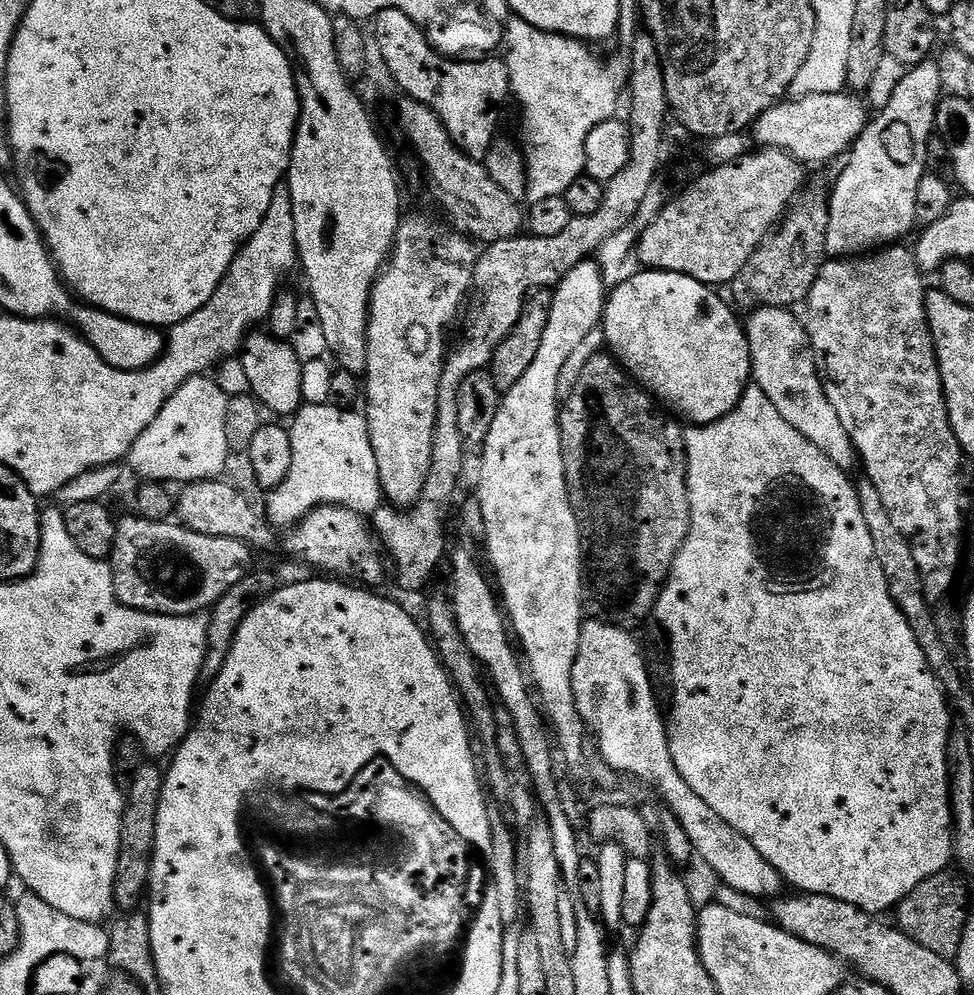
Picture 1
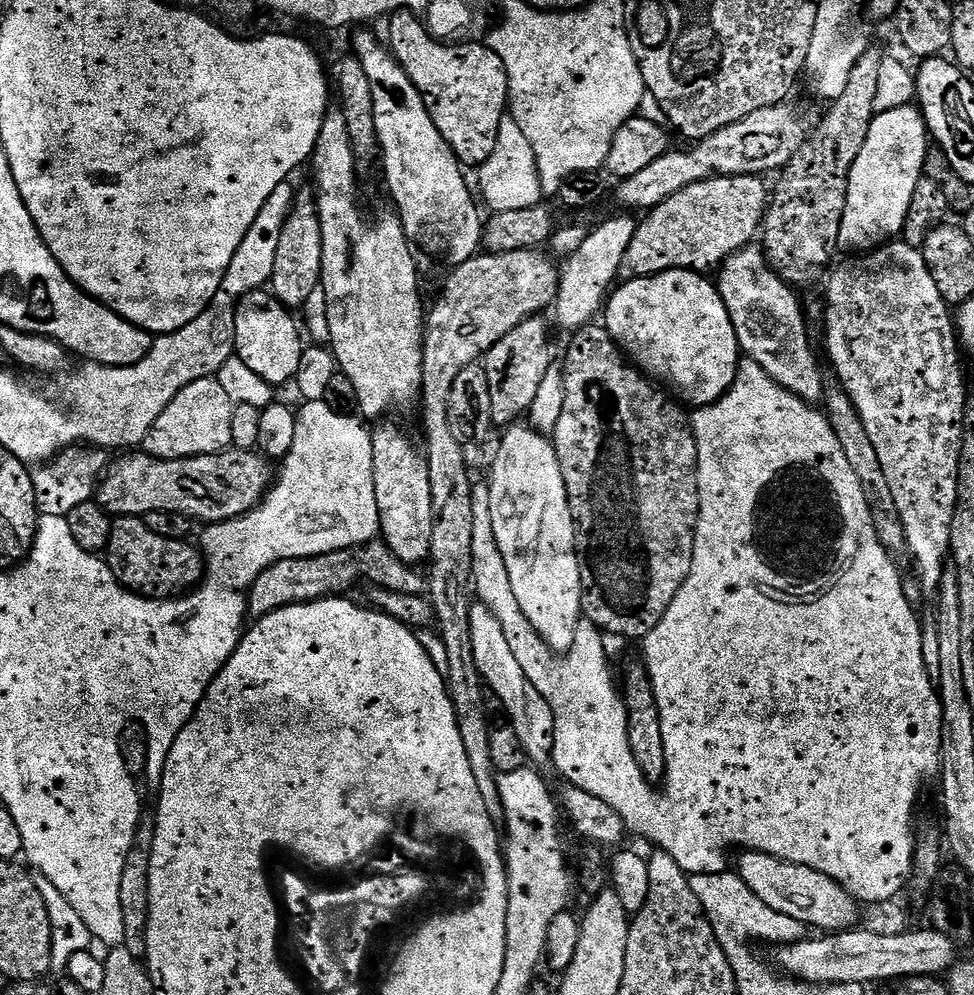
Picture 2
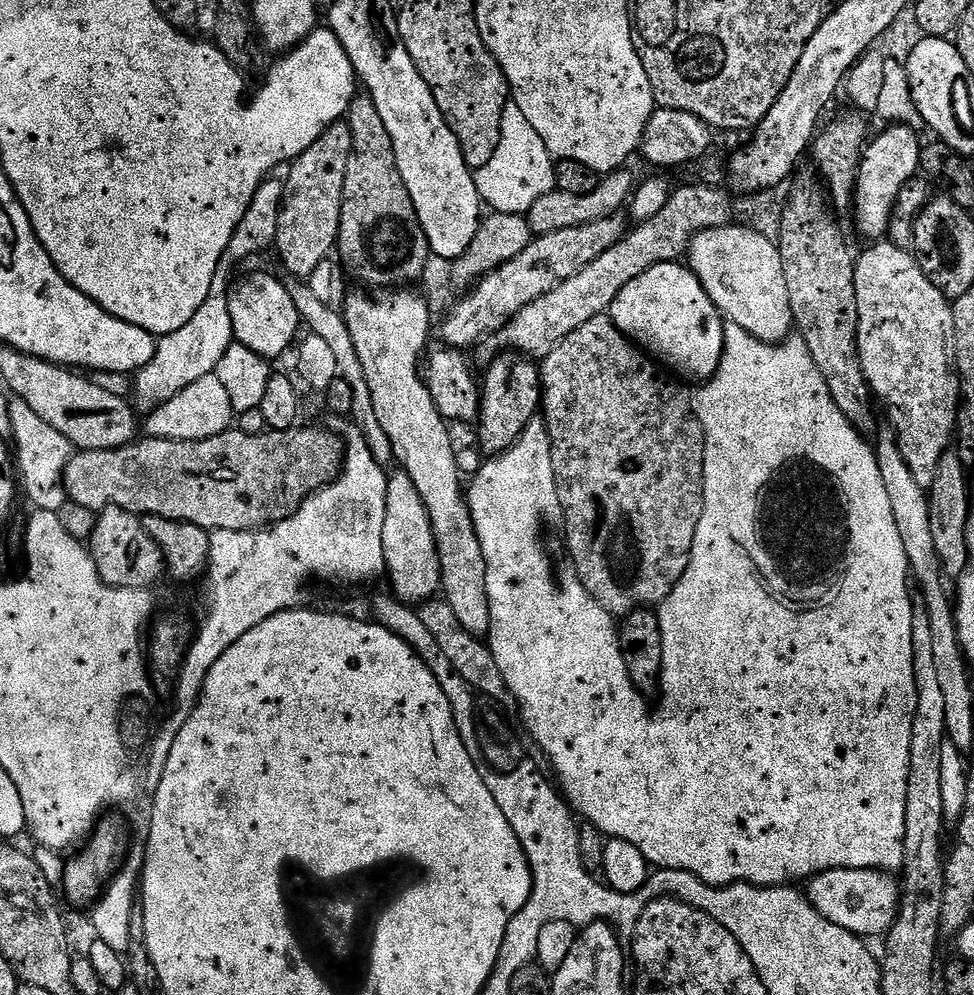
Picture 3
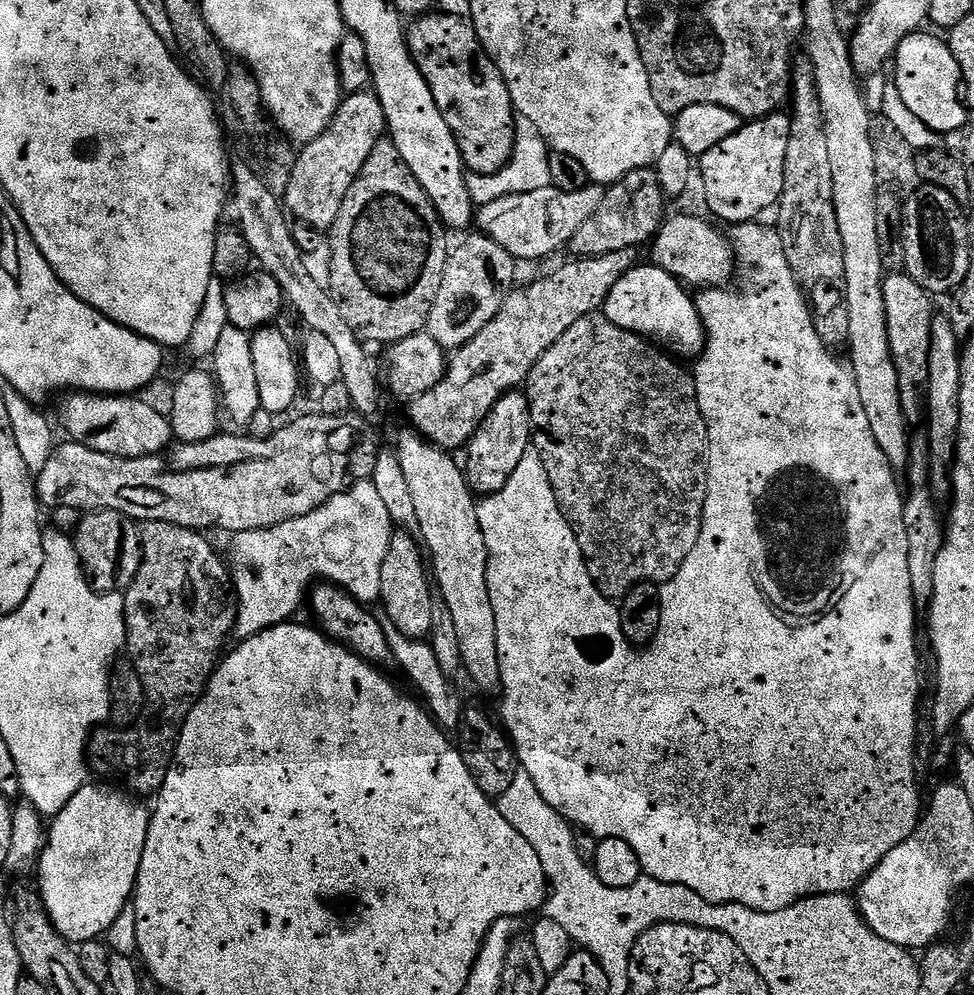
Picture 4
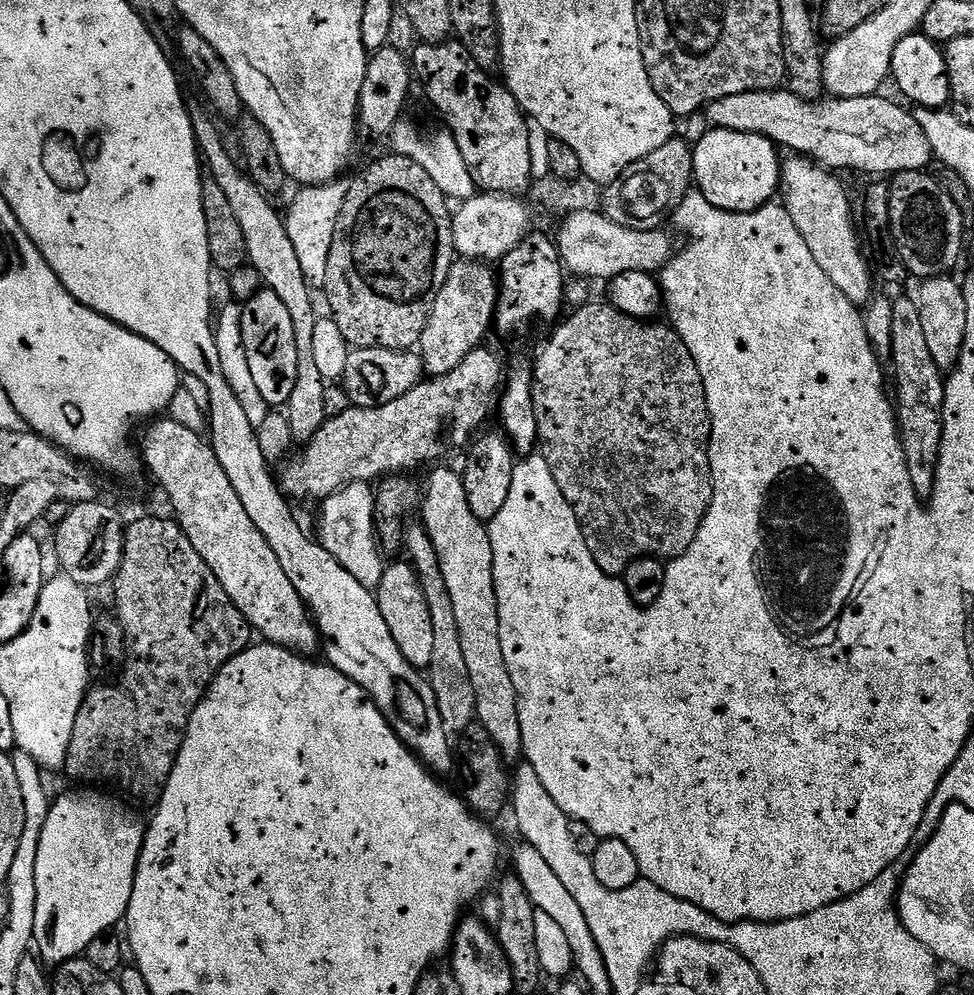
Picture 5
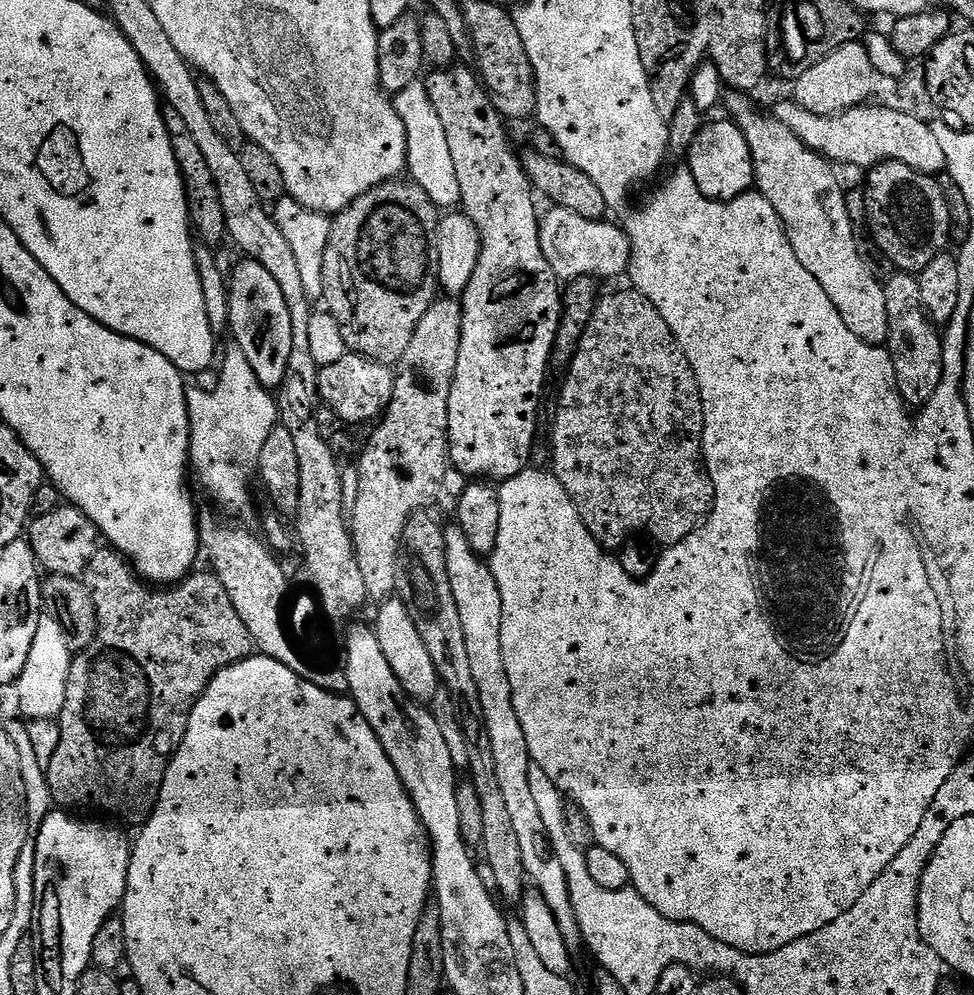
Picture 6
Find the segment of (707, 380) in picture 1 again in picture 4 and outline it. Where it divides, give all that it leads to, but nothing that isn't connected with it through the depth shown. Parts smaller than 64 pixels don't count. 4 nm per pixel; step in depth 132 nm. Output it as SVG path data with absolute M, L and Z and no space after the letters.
M651 262L643 264L614 282L614 290L610 290L604 300L602 315L614 322L614 326L622 326L622 330L630 330L645 340L655 342L673 357L700 357L708 335L704 333L704 323L696 309L693 293L666 270Z

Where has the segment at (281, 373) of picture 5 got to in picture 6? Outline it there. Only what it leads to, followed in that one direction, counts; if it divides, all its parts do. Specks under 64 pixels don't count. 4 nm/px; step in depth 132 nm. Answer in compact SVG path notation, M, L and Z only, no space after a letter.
M244 258L241 261L241 264L230 272L228 280L230 332L231 335L236 335L235 347L242 354L246 354L248 361L255 366L256 372L264 381L265 388L276 390L286 378L286 370L290 366L290 350L294 342L290 306L286 306L286 298L282 296L282 289L278 281L274 278L274 274L270 274L270 270L266 270L266 266L251 258Z

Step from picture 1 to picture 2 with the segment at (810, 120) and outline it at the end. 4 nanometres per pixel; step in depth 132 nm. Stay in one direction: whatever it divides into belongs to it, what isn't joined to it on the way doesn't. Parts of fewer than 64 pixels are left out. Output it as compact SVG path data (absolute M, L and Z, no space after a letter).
M785 102L766 106L762 110L756 110L754 114L710 134L705 140L693 143L688 146L692 148L686 149L685 152L675 152L675 150L665 152L663 156L650 162L650 166L646 166L646 170L638 170L638 174L619 181L621 202L628 208L651 210L658 207L660 203L666 202L671 196L676 196L682 190L686 190L686 186L709 180L715 176L755 176L765 174L764 172L779 173L788 165L790 158L794 158L794 154L804 145L806 139L804 124L800 121L799 114L790 105L791 103Z

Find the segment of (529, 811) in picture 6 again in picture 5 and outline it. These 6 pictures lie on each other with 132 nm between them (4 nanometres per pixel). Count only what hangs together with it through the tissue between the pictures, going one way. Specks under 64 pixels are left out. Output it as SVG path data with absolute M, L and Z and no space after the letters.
M433 467L428 476L428 485L422 488L422 523L434 542L438 562L442 566L442 578L446 578L446 590L450 590L450 602L454 602L454 619L458 622L458 634L462 638L462 654L466 654L466 666L470 669L470 682L474 682L476 720L490 734L501 757L508 762L521 759L522 726L518 722L518 706L514 694L514 682L506 670L506 658L502 658L502 642L498 634L498 598L494 586L494 554L490 546L486 524L474 516L466 498L466 487L459 471Z

